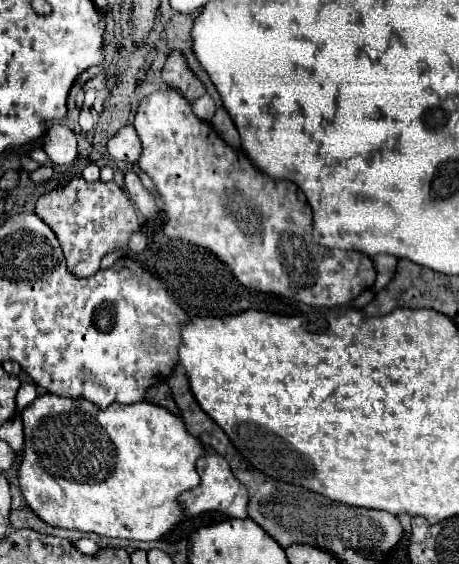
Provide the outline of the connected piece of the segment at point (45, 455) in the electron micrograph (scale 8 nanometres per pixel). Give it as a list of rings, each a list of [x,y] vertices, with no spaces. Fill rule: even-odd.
[[[44,394],[22,410],[22,424],[26,444],[18,470],[20,490],[34,514],[50,526],[94,532],[108,538],[154,542],[166,536],[184,518],[184,508],[178,504],[178,496],[200,484],[196,460],[206,454],[202,442],[186,430],[180,416],[146,400],[128,406],[116,402],[98,410],[84,398]],[[96,450],[116,452],[116,462],[110,470],[106,470],[106,452],[96,454]]]

